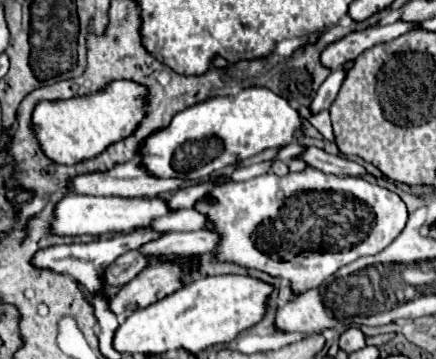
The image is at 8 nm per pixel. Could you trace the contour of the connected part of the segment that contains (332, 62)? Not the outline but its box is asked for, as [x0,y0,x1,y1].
[320,21,418,71]

